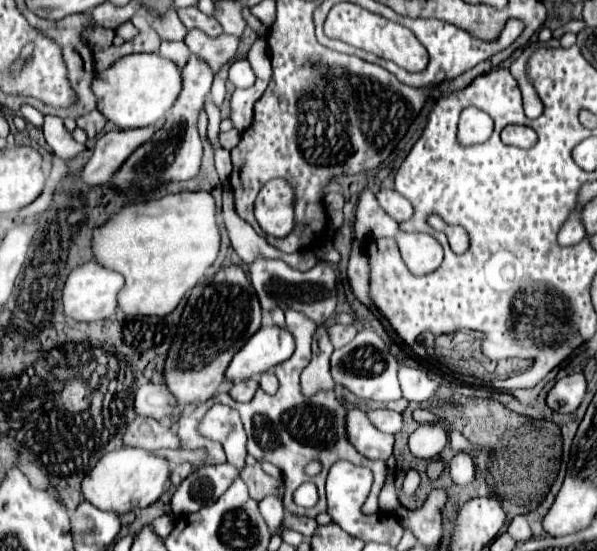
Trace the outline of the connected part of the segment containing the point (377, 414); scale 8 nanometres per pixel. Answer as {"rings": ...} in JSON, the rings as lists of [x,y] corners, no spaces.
{"rings":[[[373,408],[367,414],[369,414],[369,420],[373,422],[373,426],[377,426],[377,430],[381,430],[381,432],[397,434],[403,426],[403,416],[399,412],[393,412],[393,410]]]}

